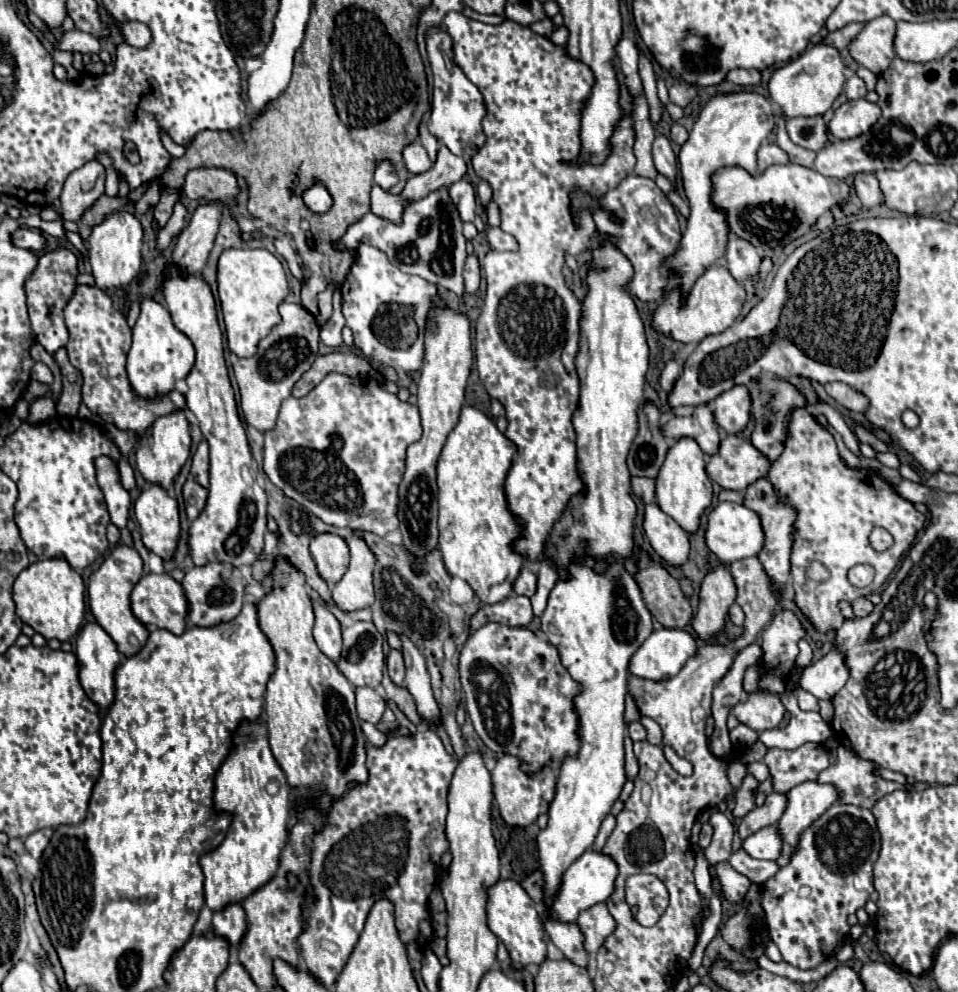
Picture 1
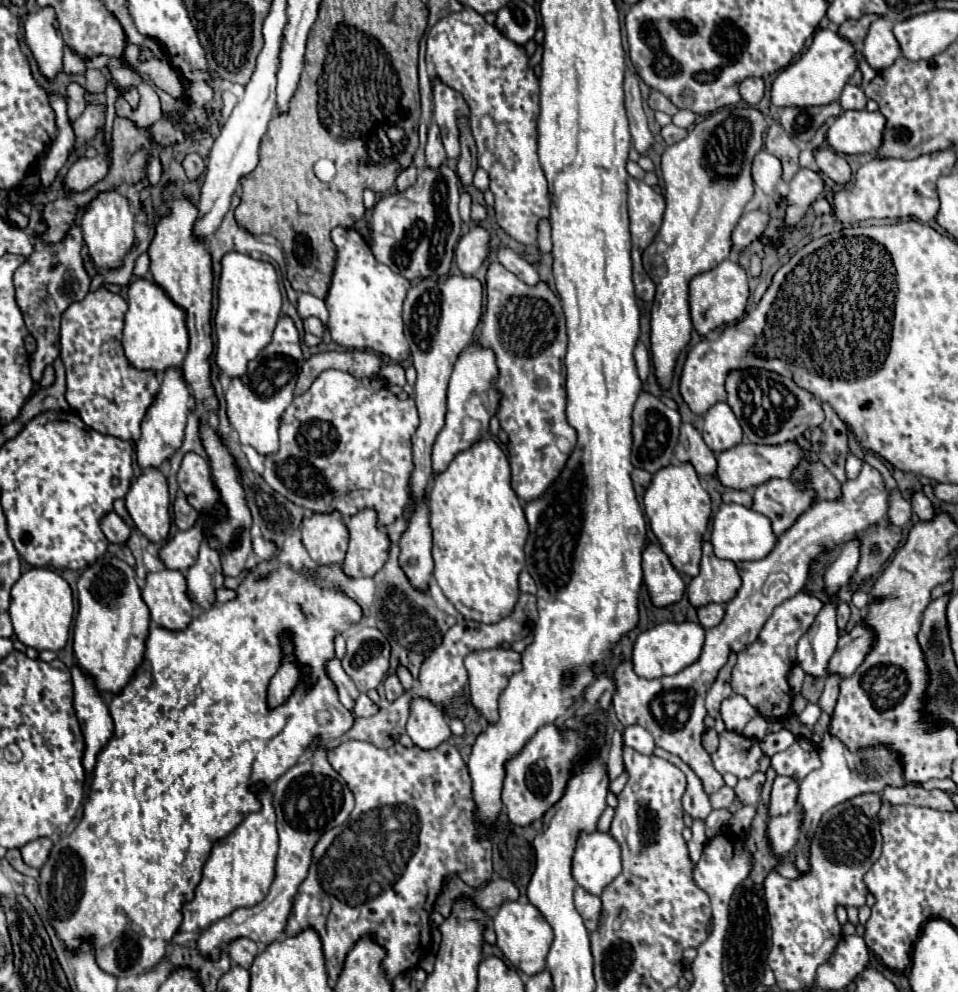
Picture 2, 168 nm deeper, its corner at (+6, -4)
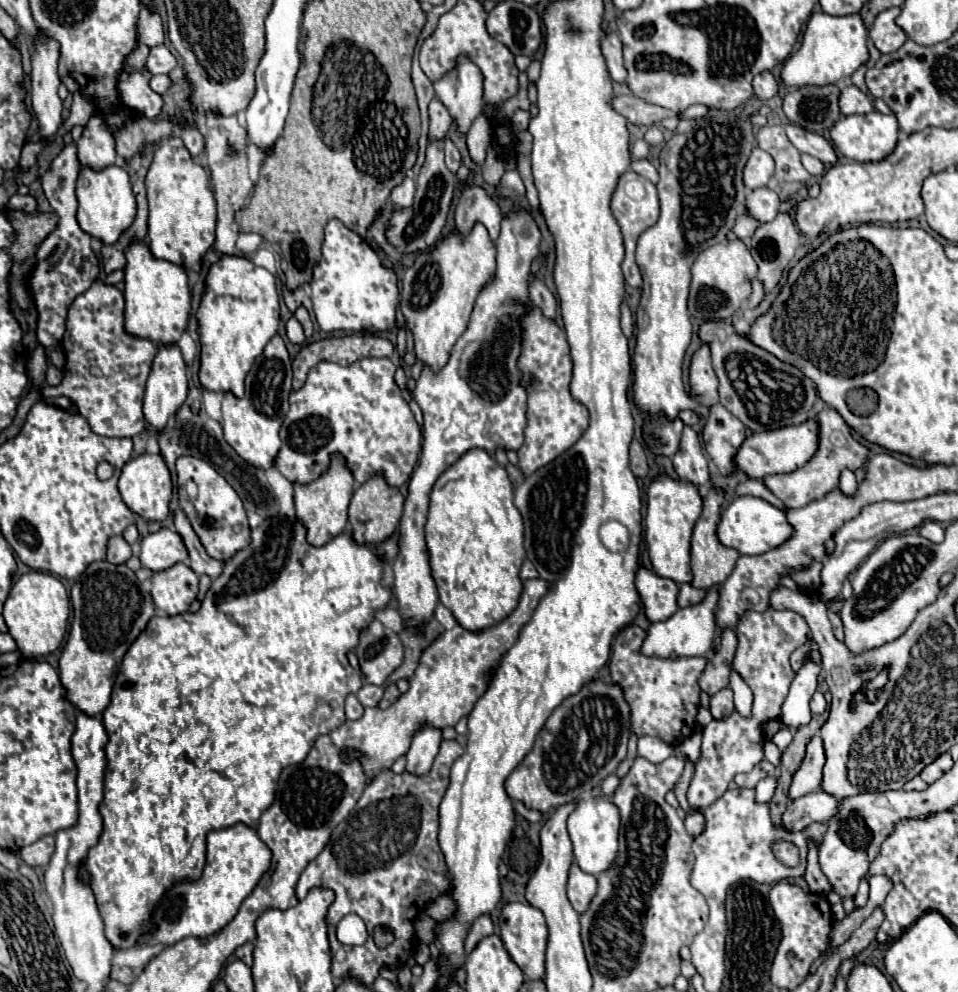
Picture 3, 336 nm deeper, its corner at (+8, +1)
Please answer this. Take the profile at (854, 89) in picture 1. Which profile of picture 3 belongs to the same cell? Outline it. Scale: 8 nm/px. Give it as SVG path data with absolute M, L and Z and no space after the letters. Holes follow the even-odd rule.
M849 86L843 88L841 98L839 98L839 108L843 116L849 114L865 114L865 112L873 112L873 102L867 94L863 94L857 86Z

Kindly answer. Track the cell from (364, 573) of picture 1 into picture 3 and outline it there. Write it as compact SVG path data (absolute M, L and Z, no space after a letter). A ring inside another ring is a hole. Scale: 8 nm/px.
M373 474L367 482L363 482L353 492L353 498L349 504L349 526L351 526L351 536L355 538L355 542L379 544L385 538L389 538L401 520L403 504L405 504L405 496L401 494L401 490L389 486L381 474Z

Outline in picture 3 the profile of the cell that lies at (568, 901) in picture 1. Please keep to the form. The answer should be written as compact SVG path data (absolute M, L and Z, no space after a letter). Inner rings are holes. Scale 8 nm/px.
M597 796L597 798L583 798L577 802L575 810L569 814L567 820L567 830L573 842L573 856L575 862L583 872L589 874L601 874L611 866L611 862L617 856L617 834L619 834L619 822L621 816L617 812L617 806L607 800L607 796Z

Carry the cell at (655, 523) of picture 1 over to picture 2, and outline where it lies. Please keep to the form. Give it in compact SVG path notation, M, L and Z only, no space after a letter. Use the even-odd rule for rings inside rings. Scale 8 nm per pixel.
M653 541L643 551L643 581L651 593L651 599L655 605L673 605L679 601L685 593L685 583L681 579L681 573L671 565L671 559L663 549L659 549L659 543Z

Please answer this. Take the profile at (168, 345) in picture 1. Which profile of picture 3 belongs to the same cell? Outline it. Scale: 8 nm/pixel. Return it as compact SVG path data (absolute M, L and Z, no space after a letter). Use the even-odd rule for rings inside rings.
M133 240L125 250L125 330L133 336L149 338L157 344L173 344L187 328L191 294L187 270L183 266L159 260L151 254L145 240Z

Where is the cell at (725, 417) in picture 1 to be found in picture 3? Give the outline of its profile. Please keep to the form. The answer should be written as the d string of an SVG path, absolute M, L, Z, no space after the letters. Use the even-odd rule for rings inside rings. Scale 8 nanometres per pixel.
M713 404L709 408L709 416L703 428L703 442L709 458L715 462L723 476L733 474L735 454L745 440L745 426L727 412L721 404Z

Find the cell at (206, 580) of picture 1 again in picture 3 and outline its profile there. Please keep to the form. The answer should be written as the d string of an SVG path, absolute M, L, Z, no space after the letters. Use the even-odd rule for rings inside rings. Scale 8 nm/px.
M181 456L177 460L177 474L179 474L179 504L181 504L181 510L189 518L189 522L191 522L195 534L199 536L201 544L205 546L207 554L211 558L217 558L217 560L225 562L227 558L231 558L241 548L247 548L249 540L251 540L247 514L245 514L241 498L229 486L229 482L219 472L215 472L205 460L197 460L193 456ZM189 480L197 484L197 490L199 490L197 498L189 498L187 492L185 492L185 484Z

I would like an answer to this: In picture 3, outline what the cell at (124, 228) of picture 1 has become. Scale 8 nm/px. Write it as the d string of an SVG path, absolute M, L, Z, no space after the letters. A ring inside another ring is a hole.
M83 166L79 170L75 194L77 194L77 202L79 202L79 210L77 210L79 226L105 244L117 242L121 232L131 226L131 222L137 214L129 174L121 166L107 166L101 170L93 170L89 166Z

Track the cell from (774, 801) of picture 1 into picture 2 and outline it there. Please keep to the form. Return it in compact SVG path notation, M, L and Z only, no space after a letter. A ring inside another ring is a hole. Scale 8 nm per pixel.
M777 777L773 781L767 815L779 817L779 815L787 815L789 811L793 811L797 807L797 791L799 791L797 781L789 777Z

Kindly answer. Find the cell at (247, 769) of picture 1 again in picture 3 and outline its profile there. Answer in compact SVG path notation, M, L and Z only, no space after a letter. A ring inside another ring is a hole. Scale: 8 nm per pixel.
M235 824L225 830L207 834L207 862L203 874L195 882L177 882L159 900L151 914L151 926L141 934L137 946L163 944L171 946L183 938L205 938L217 934L241 906L241 900L253 892L259 878L271 864L269 848L259 840L257 830L245 824Z

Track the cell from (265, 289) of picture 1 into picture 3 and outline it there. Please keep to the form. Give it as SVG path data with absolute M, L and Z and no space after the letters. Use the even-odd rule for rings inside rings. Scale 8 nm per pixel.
M223 256L205 278L205 290L197 310L201 340L199 382L209 392L231 392L243 396L243 382L253 360L277 334L280 323L280 296L275 276L241 256Z

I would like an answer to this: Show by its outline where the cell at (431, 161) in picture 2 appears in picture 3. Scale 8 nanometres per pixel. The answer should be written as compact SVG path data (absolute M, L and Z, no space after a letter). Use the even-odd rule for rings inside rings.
M433 98L431 104L429 104L429 118L431 118L431 126L429 126L429 140L437 140L437 138L443 138L453 122L453 118L449 116L447 108L437 100Z

